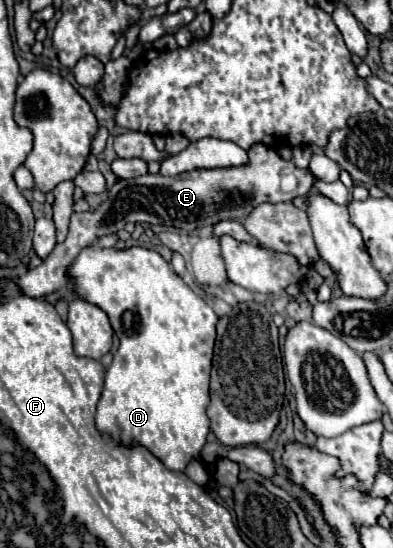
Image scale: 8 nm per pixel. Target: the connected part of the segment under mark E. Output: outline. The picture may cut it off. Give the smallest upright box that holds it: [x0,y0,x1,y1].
[16,144,314,298]

